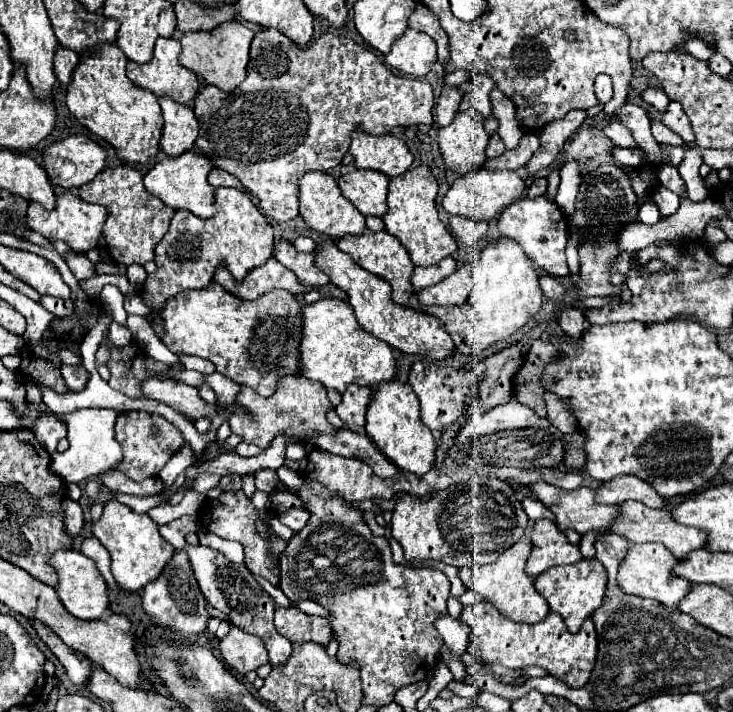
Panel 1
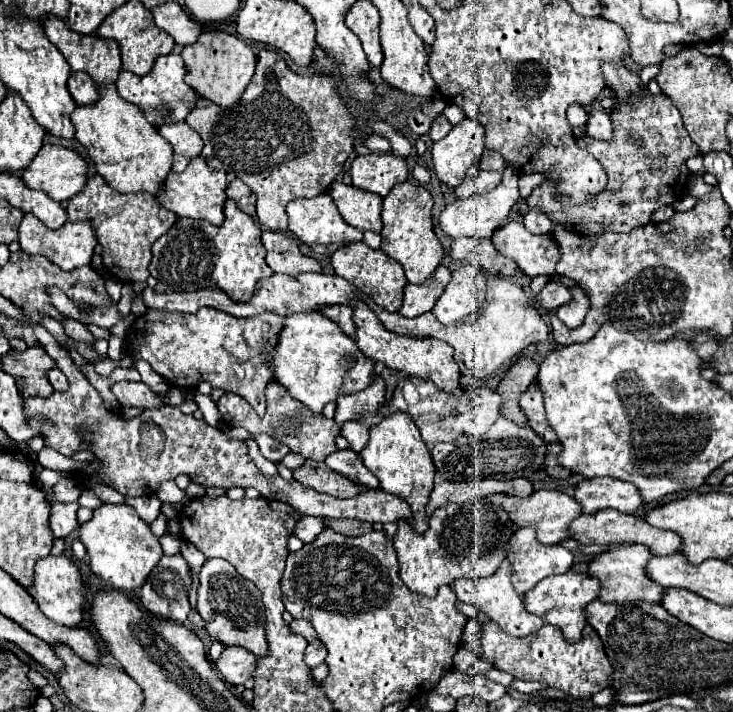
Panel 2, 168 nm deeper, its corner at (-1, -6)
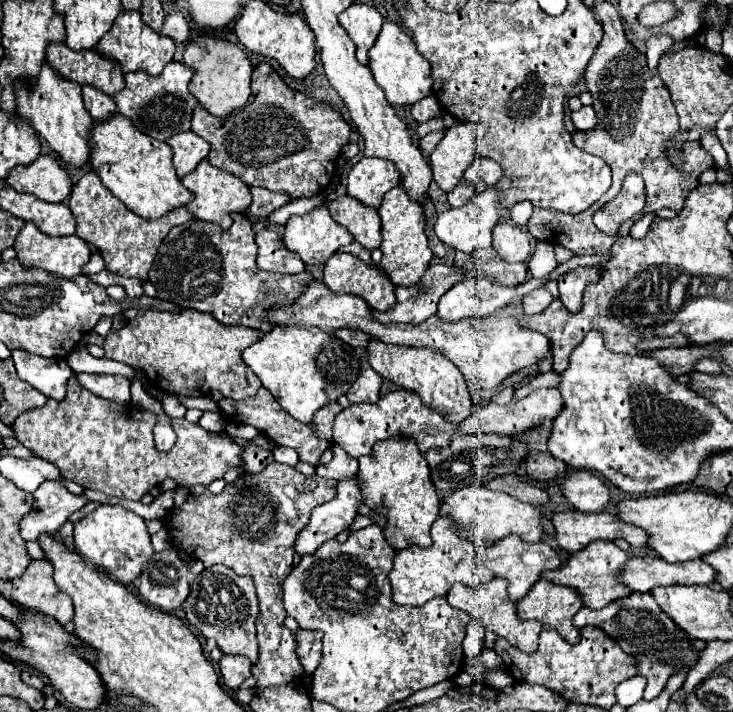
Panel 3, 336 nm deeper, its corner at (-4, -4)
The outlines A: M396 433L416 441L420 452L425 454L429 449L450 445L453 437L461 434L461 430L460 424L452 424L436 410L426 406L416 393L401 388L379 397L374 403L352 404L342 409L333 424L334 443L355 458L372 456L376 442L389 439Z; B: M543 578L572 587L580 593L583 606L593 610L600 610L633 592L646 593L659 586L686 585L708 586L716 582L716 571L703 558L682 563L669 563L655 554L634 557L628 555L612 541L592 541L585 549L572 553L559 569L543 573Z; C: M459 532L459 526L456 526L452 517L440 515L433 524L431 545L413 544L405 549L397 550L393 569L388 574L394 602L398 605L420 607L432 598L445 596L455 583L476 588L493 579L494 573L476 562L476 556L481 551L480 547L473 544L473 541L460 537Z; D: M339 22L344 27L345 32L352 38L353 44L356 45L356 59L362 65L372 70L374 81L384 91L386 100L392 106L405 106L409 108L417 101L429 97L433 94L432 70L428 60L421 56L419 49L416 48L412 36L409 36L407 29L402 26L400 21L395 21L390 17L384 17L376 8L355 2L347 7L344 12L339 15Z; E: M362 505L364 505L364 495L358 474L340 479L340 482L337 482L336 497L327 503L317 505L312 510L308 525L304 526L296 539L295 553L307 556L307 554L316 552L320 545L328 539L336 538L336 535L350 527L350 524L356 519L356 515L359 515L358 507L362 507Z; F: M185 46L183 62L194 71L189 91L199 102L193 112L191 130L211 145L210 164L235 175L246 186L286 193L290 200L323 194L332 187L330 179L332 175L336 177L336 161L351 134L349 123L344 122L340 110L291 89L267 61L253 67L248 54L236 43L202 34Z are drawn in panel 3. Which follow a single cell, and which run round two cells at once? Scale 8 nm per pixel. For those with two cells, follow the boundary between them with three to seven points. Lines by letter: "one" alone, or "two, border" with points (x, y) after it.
A: one
B: two, border (630, 556), (619, 570), (617, 578), (633, 591)
C: one
D: two, border (383, 18), (377, 37), (368, 51), (367, 65)
E: one
F: two, border (253, 67), (250, 76), (250, 93), (247, 100), (241, 106), (220, 117), (199, 105)

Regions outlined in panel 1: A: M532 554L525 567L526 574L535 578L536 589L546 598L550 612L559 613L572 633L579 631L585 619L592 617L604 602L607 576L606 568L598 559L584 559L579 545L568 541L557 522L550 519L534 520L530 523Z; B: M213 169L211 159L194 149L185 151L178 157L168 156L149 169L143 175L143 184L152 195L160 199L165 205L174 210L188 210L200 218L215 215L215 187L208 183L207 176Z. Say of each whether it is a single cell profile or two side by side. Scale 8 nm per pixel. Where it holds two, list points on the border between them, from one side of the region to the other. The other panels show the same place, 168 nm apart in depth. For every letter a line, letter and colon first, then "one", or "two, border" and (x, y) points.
A: two, border (583, 558), (568, 564), (550, 566), (535, 578)
B: one

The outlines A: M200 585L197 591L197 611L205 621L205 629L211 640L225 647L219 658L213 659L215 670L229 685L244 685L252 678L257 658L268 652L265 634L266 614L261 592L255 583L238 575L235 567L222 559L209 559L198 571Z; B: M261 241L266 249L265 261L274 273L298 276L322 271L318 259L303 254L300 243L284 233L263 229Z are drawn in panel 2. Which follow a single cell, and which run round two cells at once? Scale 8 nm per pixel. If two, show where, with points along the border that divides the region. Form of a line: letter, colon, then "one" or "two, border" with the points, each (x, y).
A: two, border (225, 647), (232, 645), (241, 646), (256, 658)
B: one

